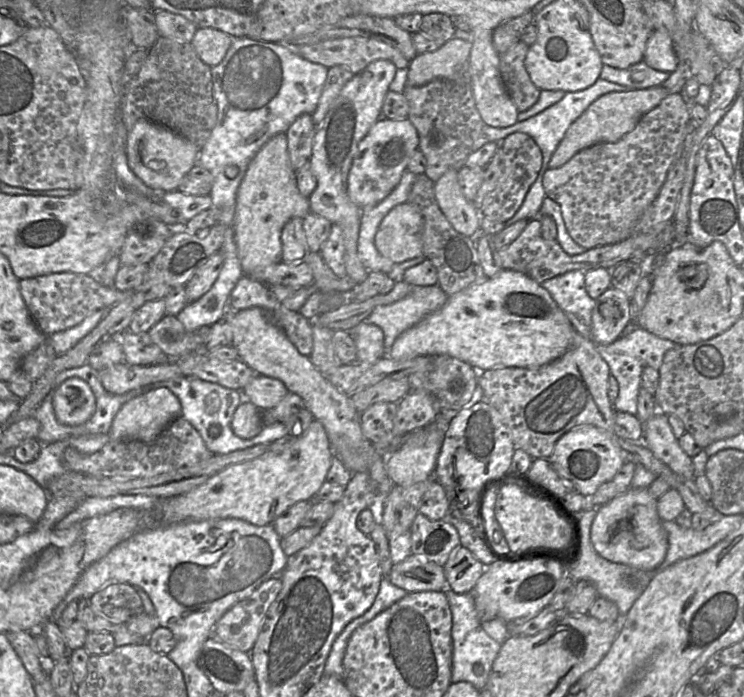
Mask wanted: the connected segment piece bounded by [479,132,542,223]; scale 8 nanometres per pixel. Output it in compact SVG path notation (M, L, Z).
M522 132L512 133L495 143L504 153L504 172L498 186L488 194L479 207L482 216L505 223L518 211L529 188L536 180L542 164L542 153L534 139Z

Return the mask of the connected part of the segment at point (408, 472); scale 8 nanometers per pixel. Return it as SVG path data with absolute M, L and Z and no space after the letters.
M427 426L414 430L407 434L402 444L391 452L386 458L387 473L395 485L411 486L418 482L425 481L433 474L437 458L440 453L446 430L443 428L427 428Z

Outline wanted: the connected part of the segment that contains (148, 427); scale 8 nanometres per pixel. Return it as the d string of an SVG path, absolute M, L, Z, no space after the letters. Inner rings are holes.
M157 388L141 394L122 405L114 417L109 436L110 441L137 440L144 443L154 441L162 431L181 414L179 399L167 388Z

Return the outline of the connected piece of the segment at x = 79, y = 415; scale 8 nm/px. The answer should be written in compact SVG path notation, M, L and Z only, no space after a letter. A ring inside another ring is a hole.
M73 377L55 389L53 408L59 422L67 426L80 426L95 413L96 398L86 381Z

